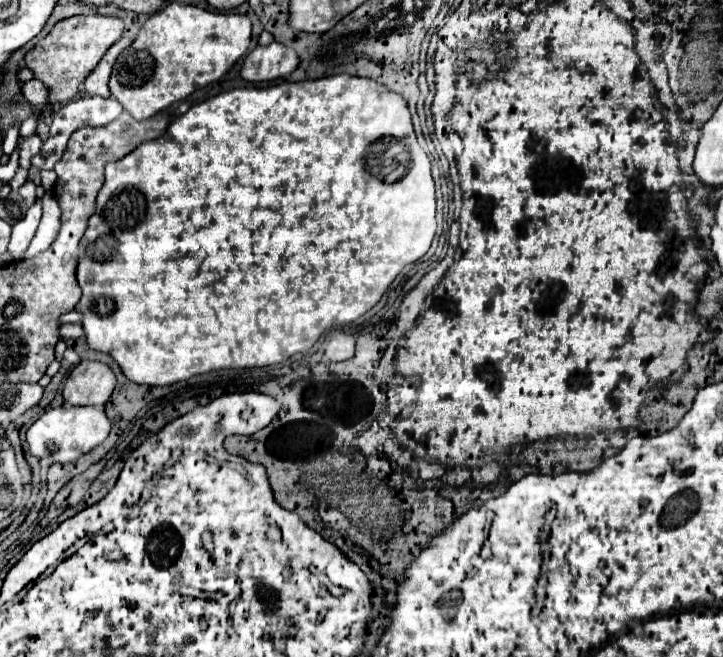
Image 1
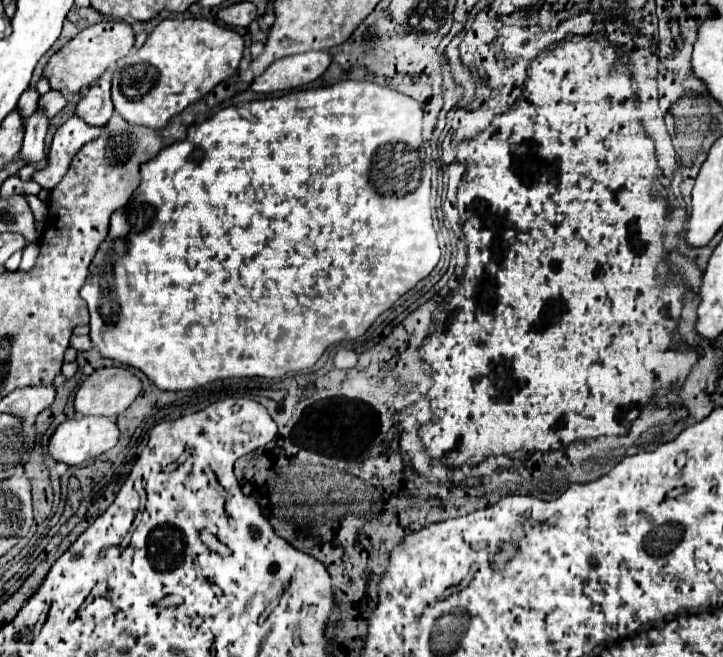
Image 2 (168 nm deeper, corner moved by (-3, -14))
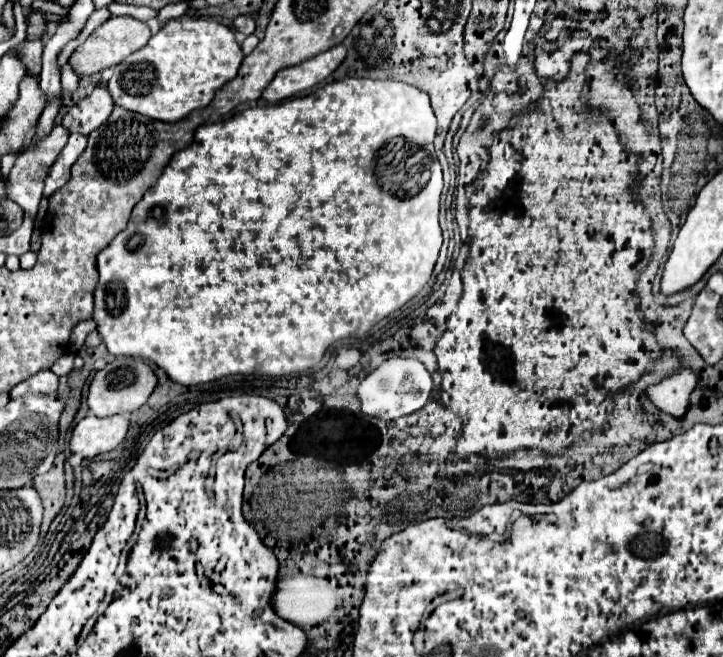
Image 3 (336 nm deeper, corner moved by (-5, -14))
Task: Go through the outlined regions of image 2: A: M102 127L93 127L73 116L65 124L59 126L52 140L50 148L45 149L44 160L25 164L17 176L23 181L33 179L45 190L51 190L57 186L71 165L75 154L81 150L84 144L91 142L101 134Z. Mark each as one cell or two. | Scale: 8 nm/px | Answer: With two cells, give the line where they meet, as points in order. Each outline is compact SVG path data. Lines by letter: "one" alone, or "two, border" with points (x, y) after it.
A: two, border (50, 148), (47, 154), (48, 161), (46, 166), (37, 170), (32, 175), (32, 178)

